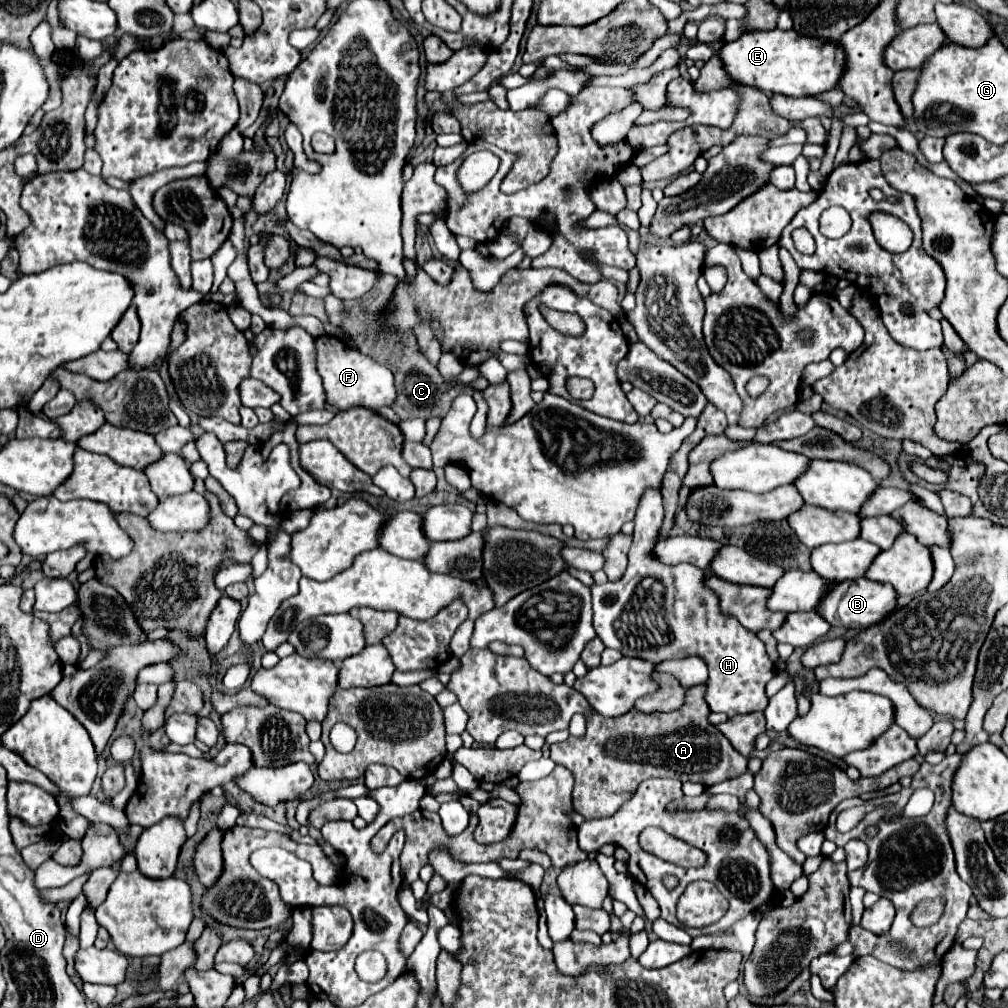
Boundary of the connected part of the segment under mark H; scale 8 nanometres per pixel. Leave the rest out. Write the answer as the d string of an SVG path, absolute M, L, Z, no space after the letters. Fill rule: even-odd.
M646 489L646 493L640 497L640 503L638 503L638 513L634 517L634 543L632 543L632 549L630 549L630 563L628 563L628 569L626 573L618 579L618 581L608 581L604 585L592 585L592 601L594 601L594 629L598 633L598 637L604 641L606 647L610 649L618 649L624 657L644 657L644 661L654 661L654 663L660 663L660 661L668 661L668 659L684 659L684 657L700 657L706 665L708 665L708 679L706 679L706 703L710 707L710 711L720 711L720 713L726 713L728 717L736 717L736 715L746 715L746 713L754 713L754 711L764 711L766 705L768 705L768 697L766 697L766 683L774 677L776 673L776 665L770 661L768 653L766 653L766 647L764 643L756 637L756 633L750 633L746 627L740 625L740 621L736 617L730 617L728 613L724 613L718 605L718 595L712 591L712 589L706 589L706 571L704 569L698 569L694 565L688 565L688 563L682 563L682 565L676 565L676 567L668 567L668 565L662 565L658 561L652 561L650 559L650 543L656 543L656 537L658 537L658 531L660 531L660 523L662 523L662 497L660 497L660 489Z

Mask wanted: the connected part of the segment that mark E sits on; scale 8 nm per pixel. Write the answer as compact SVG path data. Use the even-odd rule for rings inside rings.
M750 31L736 41L724 43L718 51L722 67L738 85L750 85L768 95L784 93L790 97L808 97L832 89L844 69L844 53L838 43L804 37L796 31Z

